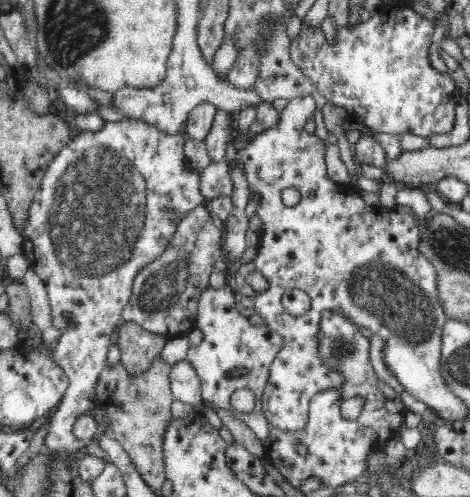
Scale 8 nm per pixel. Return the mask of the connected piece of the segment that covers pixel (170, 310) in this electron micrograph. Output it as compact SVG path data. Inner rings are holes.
M204 204L174 222L175 230L166 248L138 274L132 282L131 297L121 318L162 336L164 340L188 335L197 328L196 306L199 294L209 286L214 264L222 256L222 230L214 224Z

